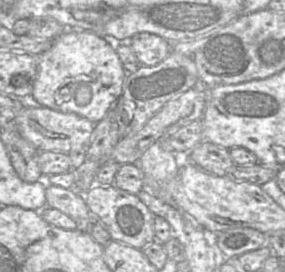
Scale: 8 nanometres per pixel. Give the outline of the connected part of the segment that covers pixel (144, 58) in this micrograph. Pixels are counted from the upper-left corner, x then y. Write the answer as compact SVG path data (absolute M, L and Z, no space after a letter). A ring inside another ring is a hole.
M148 32L137 33L127 42L142 66L154 66L166 59L173 44L161 36Z

